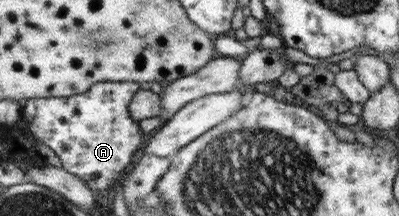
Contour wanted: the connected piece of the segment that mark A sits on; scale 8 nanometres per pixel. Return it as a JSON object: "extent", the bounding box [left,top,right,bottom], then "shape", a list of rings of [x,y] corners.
{"extent":[22,81,145,190],"shape":[[[135,81],[100,82],[75,96],[31,99],[23,107],[22,116],[31,124],[35,136],[54,151],[65,170],[85,180],[89,188],[105,190],[123,178],[145,144],[145,131],[130,111],[130,104],[140,90],[141,86]]]}

